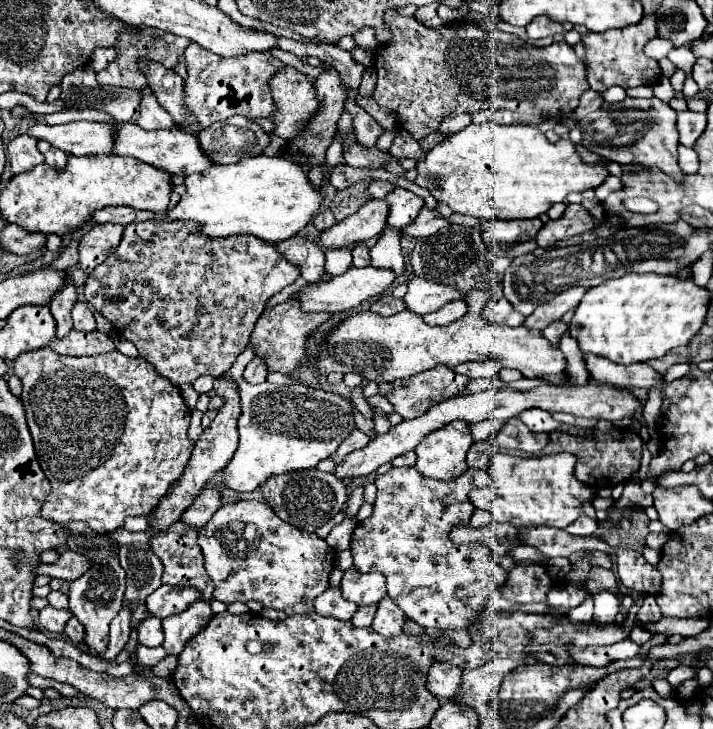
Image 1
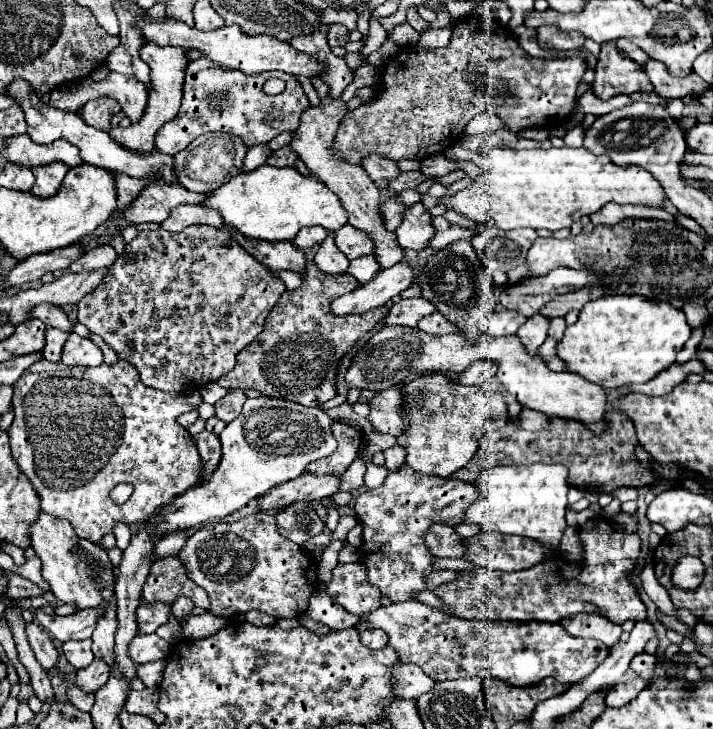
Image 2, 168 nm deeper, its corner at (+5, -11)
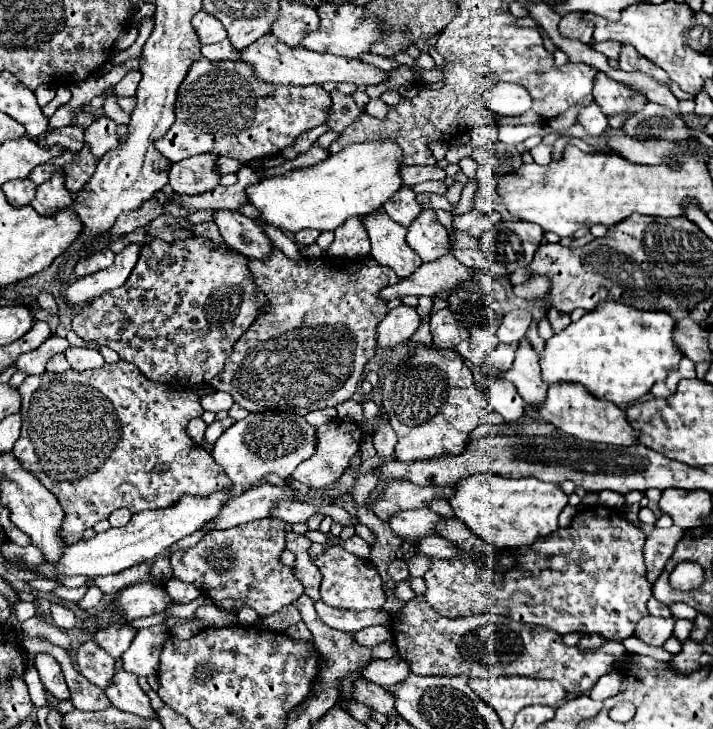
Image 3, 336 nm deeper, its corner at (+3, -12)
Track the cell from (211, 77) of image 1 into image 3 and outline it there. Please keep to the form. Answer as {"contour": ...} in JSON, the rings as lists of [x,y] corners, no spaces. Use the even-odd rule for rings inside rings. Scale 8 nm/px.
{"contour":[[[201,58],[191,64],[183,84],[179,86],[179,96],[175,102],[175,122],[171,130],[155,142],[155,148],[171,162],[185,160],[189,156],[207,152],[215,156],[229,156],[241,164],[251,164],[253,160],[279,156],[287,146],[295,144],[301,132],[307,132],[319,124],[325,124],[331,112],[331,96],[321,86],[277,86],[259,80],[247,64],[237,62],[213,62]]]}

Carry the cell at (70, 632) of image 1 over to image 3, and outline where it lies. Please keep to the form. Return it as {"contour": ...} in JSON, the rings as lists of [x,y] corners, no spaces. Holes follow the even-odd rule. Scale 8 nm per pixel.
{"contour":[[[93,640],[77,650],[77,668],[89,682],[99,686],[101,690],[109,688],[115,676],[115,660],[107,652],[103,652]]]}

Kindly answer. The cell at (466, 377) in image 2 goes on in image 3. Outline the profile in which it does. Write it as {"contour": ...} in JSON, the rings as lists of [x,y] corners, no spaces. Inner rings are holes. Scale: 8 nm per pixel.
{"contour":[[[499,344],[493,354],[489,356],[489,366],[497,366],[497,368],[511,368],[513,360],[515,360],[515,350],[519,348],[519,344]]]}

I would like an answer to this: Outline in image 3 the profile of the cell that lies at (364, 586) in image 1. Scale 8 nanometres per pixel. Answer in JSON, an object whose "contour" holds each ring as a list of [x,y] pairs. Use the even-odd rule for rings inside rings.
{"contour":[[[333,546],[327,548],[319,556],[311,556],[311,562],[319,568],[323,580],[321,580],[321,598],[325,604],[333,608],[345,608],[345,610],[371,610],[381,608],[385,602],[385,592],[381,586],[381,576],[377,574],[375,566],[365,560],[349,554],[347,550]]]}

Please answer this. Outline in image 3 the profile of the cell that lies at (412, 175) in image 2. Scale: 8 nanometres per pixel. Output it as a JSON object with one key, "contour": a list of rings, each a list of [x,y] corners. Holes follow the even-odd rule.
{"contour":[[[423,182],[423,184],[417,184],[413,186],[413,190],[419,194],[419,192],[433,192],[433,194],[447,194],[447,184],[445,182]]]}

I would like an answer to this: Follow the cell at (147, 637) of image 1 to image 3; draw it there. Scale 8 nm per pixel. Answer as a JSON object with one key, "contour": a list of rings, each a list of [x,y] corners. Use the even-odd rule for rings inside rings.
{"contour":[[[165,624],[149,626],[137,632],[129,650],[123,654],[123,670],[135,676],[151,676],[159,670],[159,654],[169,636]]]}

